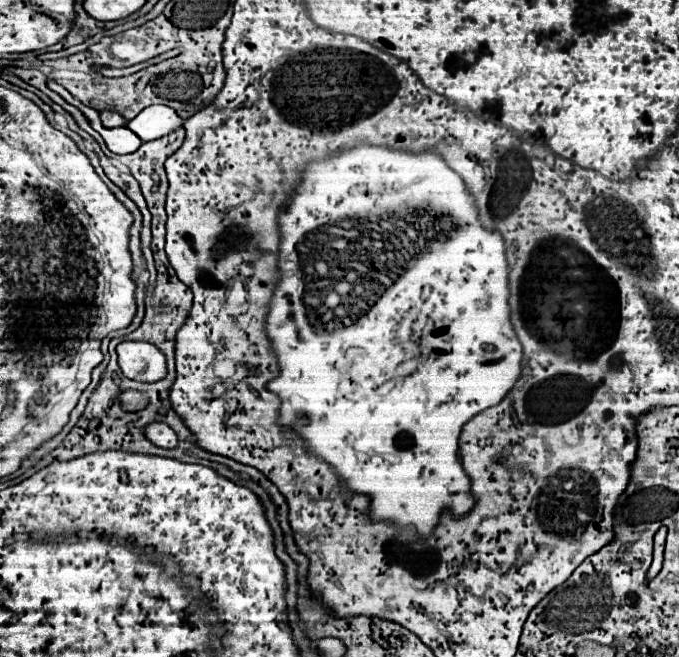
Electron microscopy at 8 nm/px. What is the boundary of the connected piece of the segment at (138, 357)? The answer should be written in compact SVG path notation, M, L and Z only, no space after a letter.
M123 341L117 345L119 367L125 377L155 383L167 373L165 355L151 343L145 341Z

